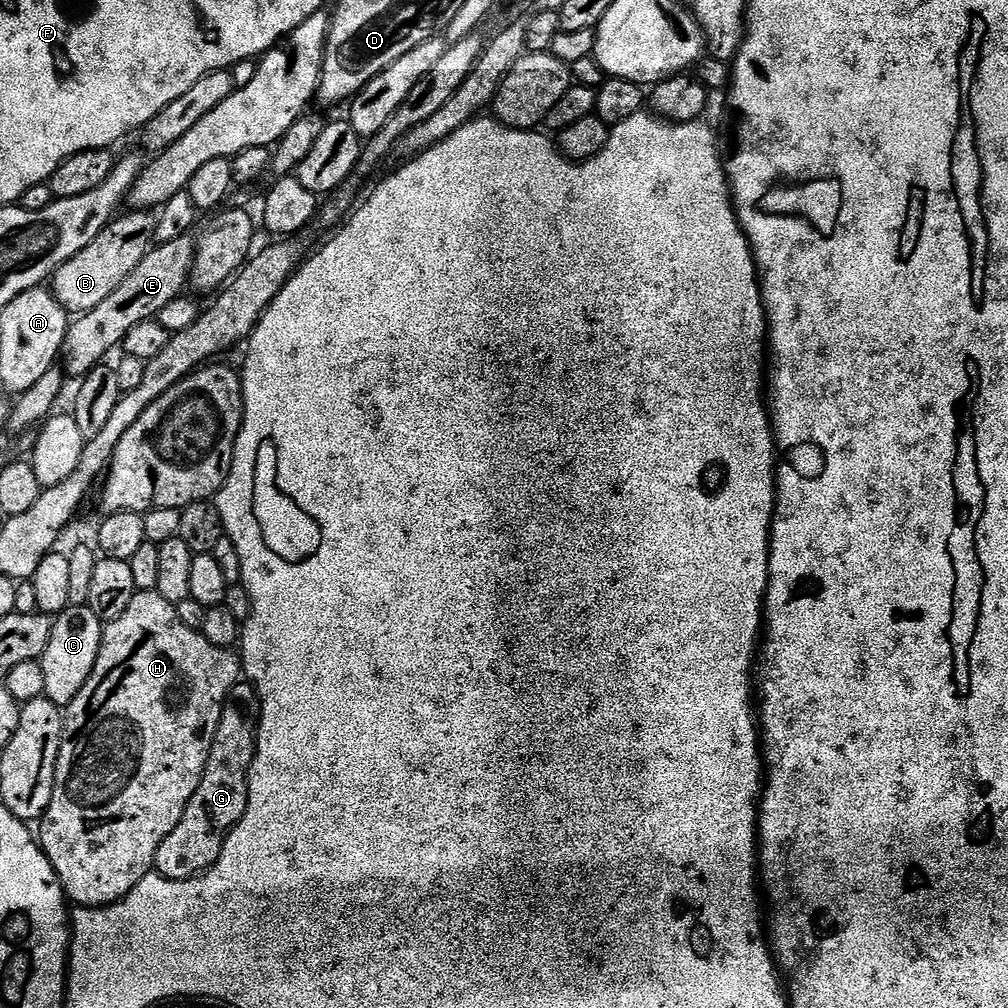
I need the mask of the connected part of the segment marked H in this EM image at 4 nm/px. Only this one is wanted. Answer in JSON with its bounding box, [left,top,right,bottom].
[38,590,242,908]

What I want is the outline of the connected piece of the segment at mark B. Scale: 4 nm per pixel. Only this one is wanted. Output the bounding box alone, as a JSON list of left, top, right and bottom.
[50,210,157,314]

